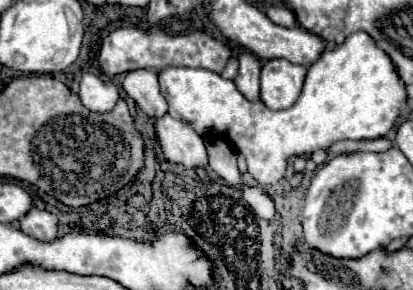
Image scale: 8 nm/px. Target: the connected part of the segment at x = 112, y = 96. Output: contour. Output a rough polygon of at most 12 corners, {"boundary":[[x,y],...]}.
{"boundary":[[93,74],[81,78],[79,98],[91,112],[105,114],[121,96],[113,82]]}

